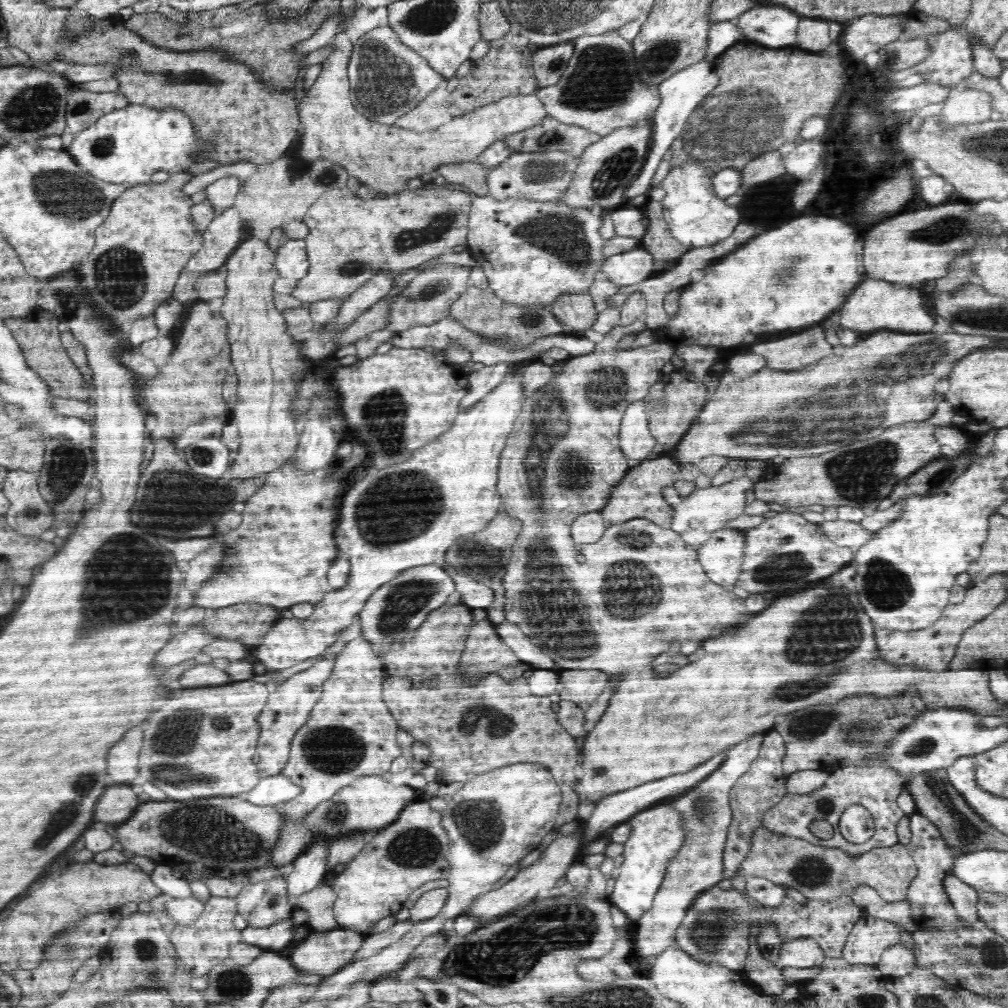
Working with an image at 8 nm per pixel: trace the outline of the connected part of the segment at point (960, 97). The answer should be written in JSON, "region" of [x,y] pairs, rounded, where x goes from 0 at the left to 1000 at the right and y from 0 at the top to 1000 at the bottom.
{"region":[[[945,87],[937,100],[933,118],[937,126],[973,122],[982,119],[984,111],[982,92],[964,88]]]}

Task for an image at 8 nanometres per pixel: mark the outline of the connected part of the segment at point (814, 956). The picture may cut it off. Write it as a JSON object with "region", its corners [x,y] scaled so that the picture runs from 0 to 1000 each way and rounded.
{"region":[[[796,930],[784,933],[784,935],[777,935],[776,944],[774,944],[774,954],[778,958],[784,956],[784,960],[813,958],[818,950],[817,943],[806,930]]]}

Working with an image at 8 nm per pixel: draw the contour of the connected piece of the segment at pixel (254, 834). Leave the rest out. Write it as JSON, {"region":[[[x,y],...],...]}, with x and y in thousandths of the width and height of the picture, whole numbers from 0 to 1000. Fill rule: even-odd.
{"region":[[[198,792],[188,796],[145,796],[133,809],[114,821],[117,827],[114,833],[119,835],[127,848],[147,849],[156,857],[194,853],[196,849],[204,849],[204,863],[214,863],[216,869],[222,863],[230,863],[224,867],[245,866],[269,859],[271,843],[278,831],[278,821],[282,819],[282,811],[273,800],[254,800],[248,796],[240,796],[238,792]]]}

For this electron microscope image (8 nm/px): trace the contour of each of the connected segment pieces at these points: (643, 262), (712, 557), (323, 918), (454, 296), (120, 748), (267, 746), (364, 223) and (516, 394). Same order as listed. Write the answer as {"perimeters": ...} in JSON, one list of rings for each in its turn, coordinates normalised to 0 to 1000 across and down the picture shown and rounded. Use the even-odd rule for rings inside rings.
{"perimeters":[[[[638,244],[605,254],[597,262],[596,274],[615,284],[633,282],[651,271],[649,256]]],[[[715,524],[708,528],[692,546],[692,556],[708,579],[714,579],[722,587],[734,571],[738,554],[738,530],[734,526]]],[[[317,875],[313,881],[298,887],[298,889],[292,889],[287,896],[292,902],[304,903],[308,907],[306,917],[310,921],[323,925],[323,923],[329,923],[335,919],[330,906],[333,892],[334,887],[331,882],[327,878]]],[[[438,262],[422,266],[415,271],[393,294],[387,298],[387,313],[382,328],[399,330],[411,323],[431,321],[445,313],[446,305],[466,284],[466,265]]],[[[131,722],[107,748],[107,770],[111,778],[133,778],[137,770],[137,746],[141,740],[141,724]]],[[[319,651],[306,665],[300,665],[300,667],[292,669],[290,673],[286,673],[276,683],[270,681],[270,685],[274,685],[274,687],[268,688],[264,702],[256,710],[259,726],[254,747],[257,750],[255,765],[259,773],[274,770],[274,768],[278,768],[282,764],[282,760],[286,756],[291,733],[298,721],[304,718],[309,704],[317,695],[321,677],[327,673],[329,665],[331,665],[331,655],[327,651]]],[[[446,185],[415,190],[405,188],[403,194],[399,190],[395,194],[371,198],[355,198],[347,188],[321,190],[301,215],[301,221],[307,226],[306,234],[301,237],[307,267],[304,274],[295,280],[289,293],[302,303],[323,296],[344,296],[377,270],[393,275],[407,266],[440,254],[446,250],[445,247],[463,240],[466,204],[468,192],[458,187]]],[[[514,367],[507,371],[508,373],[500,374],[498,381],[490,385],[484,393],[480,393],[474,401],[458,409],[448,425],[442,431],[438,431],[438,435],[432,435],[425,442],[419,442],[397,460],[380,465],[366,463],[361,473],[350,480],[347,488],[342,489],[331,534],[335,544],[347,552],[349,560],[347,577],[339,585],[329,585],[312,603],[312,609],[304,613],[304,617],[288,613],[288,615],[278,615],[274,621],[270,621],[266,631],[262,631],[260,635],[260,641],[254,643],[254,651],[256,655],[260,655],[262,661],[272,665],[282,665],[294,661],[296,657],[321,649],[323,643],[333,637],[333,629],[345,623],[351,611],[357,609],[361,597],[375,581],[387,577],[403,563],[433,558],[435,554],[440,552],[440,548],[454,533],[476,528],[486,520],[486,516],[496,506],[496,490],[492,488],[496,448],[502,442],[502,437],[510,425],[510,417],[518,409],[518,395],[520,395],[518,369]]]]}

